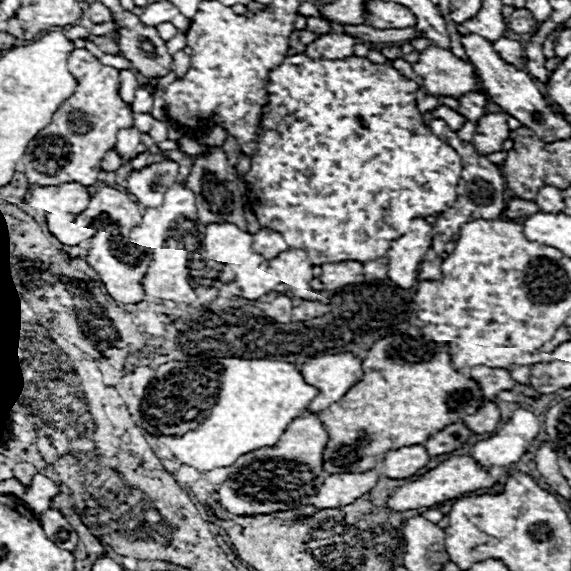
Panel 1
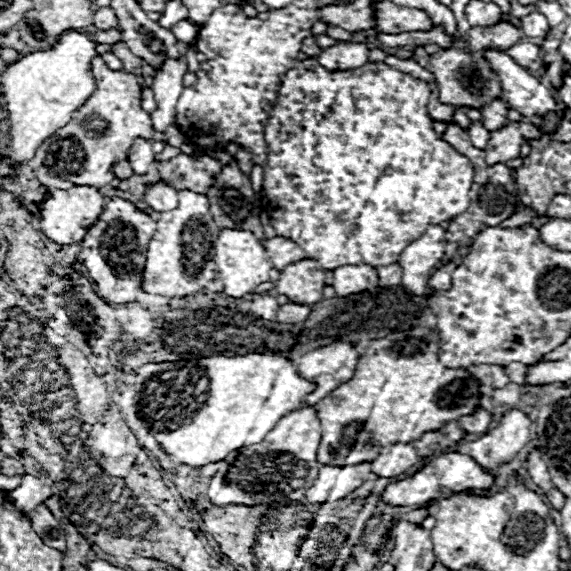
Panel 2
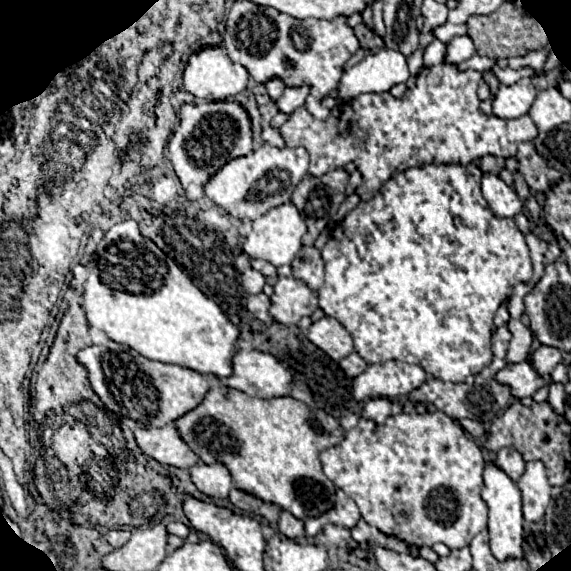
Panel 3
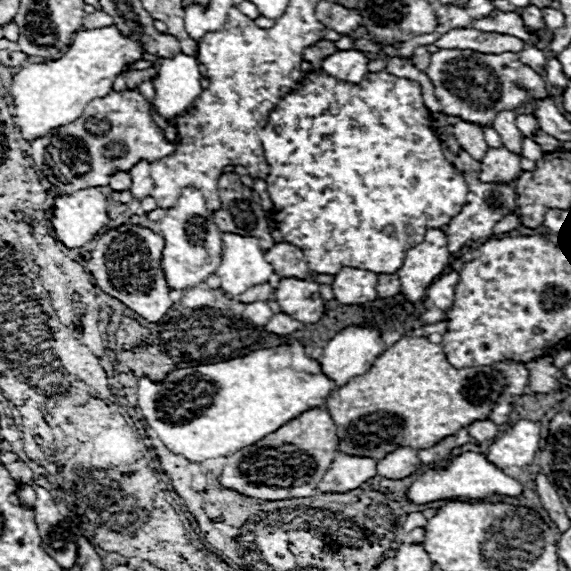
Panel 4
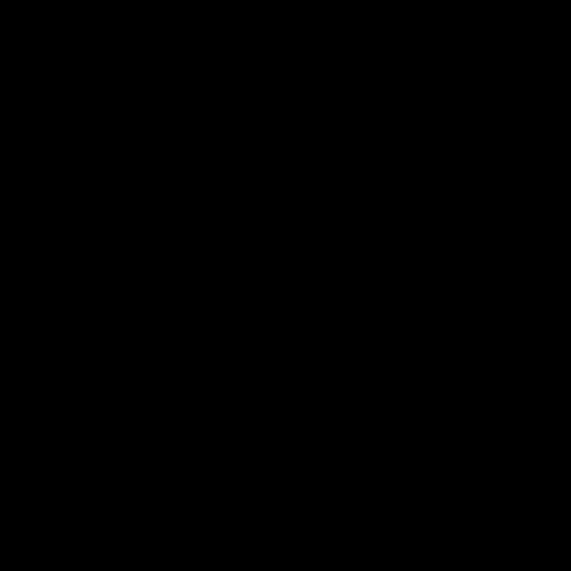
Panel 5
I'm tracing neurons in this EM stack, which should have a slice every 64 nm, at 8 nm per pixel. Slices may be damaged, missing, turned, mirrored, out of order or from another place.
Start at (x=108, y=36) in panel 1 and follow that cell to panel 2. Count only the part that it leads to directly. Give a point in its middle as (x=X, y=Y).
(x=122, y=52)

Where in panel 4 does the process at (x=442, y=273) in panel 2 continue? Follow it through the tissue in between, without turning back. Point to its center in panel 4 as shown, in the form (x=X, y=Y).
(x=440, y=296)

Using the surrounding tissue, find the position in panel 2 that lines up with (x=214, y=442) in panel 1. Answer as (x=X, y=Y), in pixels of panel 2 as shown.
(x=201, y=439)

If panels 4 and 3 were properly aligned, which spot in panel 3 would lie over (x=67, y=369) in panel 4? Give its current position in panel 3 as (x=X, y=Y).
(x=87, y=162)

